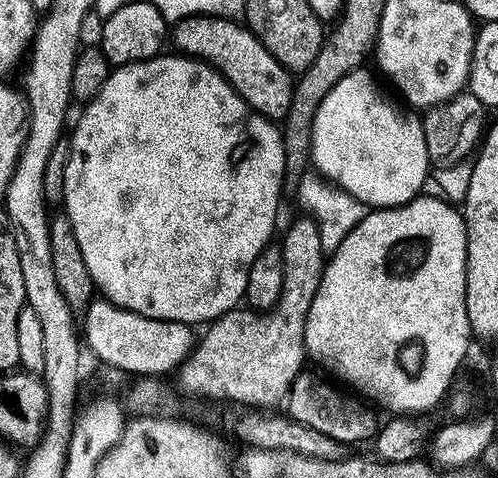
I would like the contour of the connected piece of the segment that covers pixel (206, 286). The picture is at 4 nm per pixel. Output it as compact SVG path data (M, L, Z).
M166 52L157 58L149 58L147 62L133 62L127 66L120 66L111 69L108 81L104 84L104 88L100 88L100 92L90 102L85 103L81 107L82 115L78 118L78 123L74 126L74 135L68 138L70 144L70 155L68 156L68 168L64 168L64 213L70 219L72 228L76 232L76 241L80 243L80 252L84 252L84 264L88 264L88 272L92 276L97 293L103 299L109 301L112 305L118 306L120 309L130 310L138 313L142 317L159 318L160 321L178 321L189 324L209 324L221 314L227 314L228 311L235 309L243 301L246 293L246 285L248 284L248 272L252 268L252 264L256 260L256 256L260 256L260 252L265 246L271 245L274 234L274 221L278 218L278 201L284 198L282 189L282 181L284 180L284 144L282 143L281 129L270 119L265 118L263 114L257 114L256 111L244 101L239 94L228 84L228 80L223 74L219 74L207 64L200 62L196 58L188 58L179 56L174 52Z

